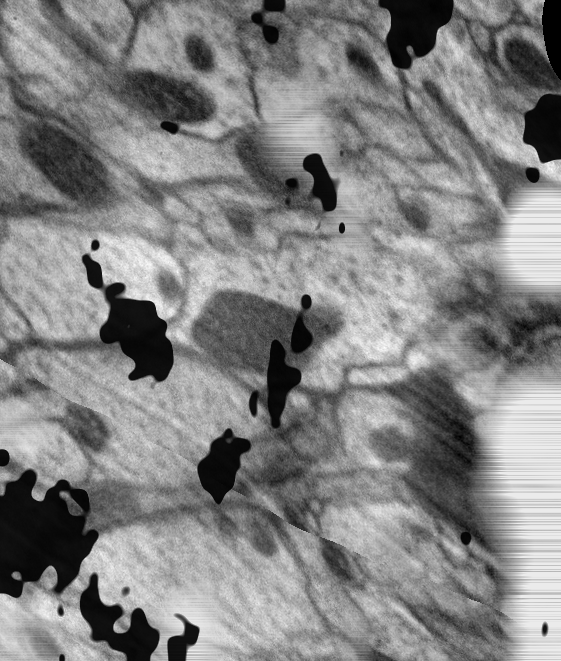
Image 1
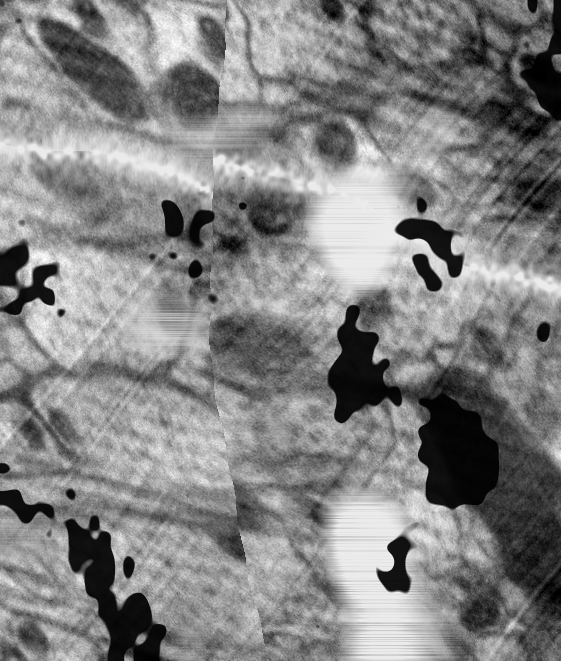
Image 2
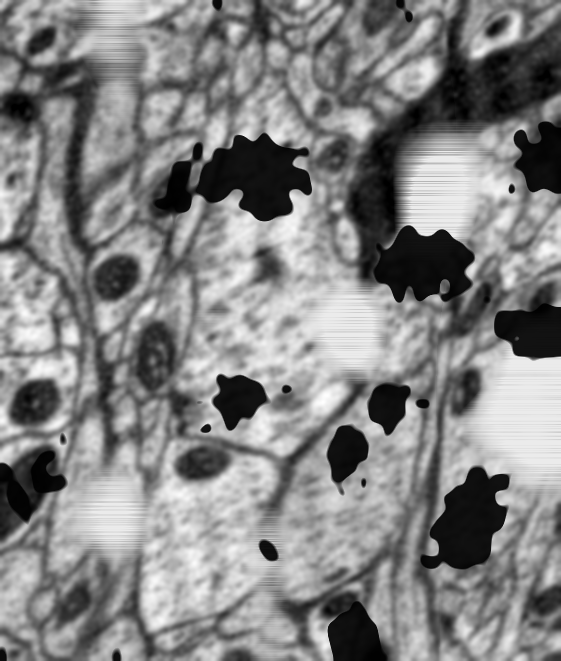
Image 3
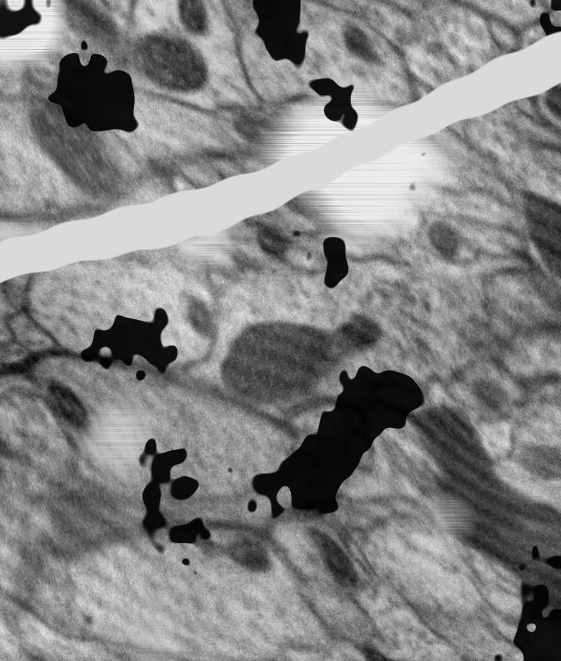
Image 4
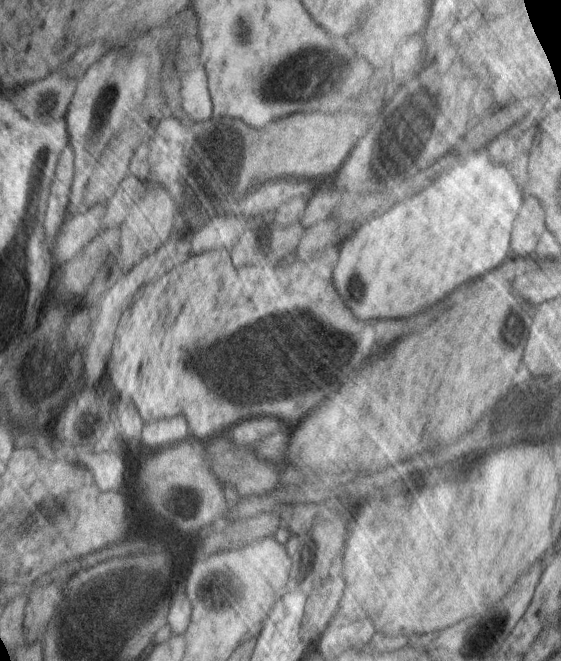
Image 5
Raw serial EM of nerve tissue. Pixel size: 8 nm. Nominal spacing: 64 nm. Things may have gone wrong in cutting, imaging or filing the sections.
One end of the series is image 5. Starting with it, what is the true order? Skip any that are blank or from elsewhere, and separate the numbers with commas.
5, 1, 4, 2, 3

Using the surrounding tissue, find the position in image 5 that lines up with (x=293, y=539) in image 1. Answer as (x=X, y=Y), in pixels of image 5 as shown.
(x=345, y=523)

